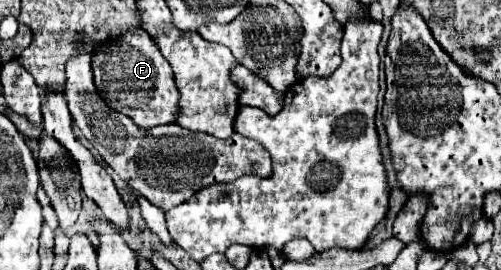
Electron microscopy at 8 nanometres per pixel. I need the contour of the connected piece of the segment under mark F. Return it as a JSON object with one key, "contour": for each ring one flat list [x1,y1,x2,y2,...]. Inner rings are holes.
{"contour":[[129,30,127,34,109,40,93,56,93,76,101,98,117,112,127,114,141,128,157,124,171,124,181,116,179,92,173,80,171,64,161,56,157,42,143,30],[115,42,115,44,109,44]]}

